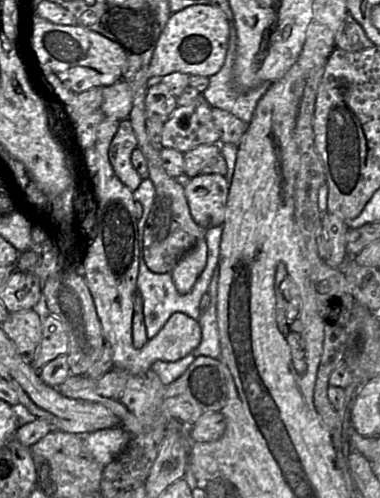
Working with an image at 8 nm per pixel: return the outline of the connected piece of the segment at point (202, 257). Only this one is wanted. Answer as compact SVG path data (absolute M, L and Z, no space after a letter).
M203 239L190 249L172 270L170 274L180 294L191 292L206 266L207 256L208 247Z

